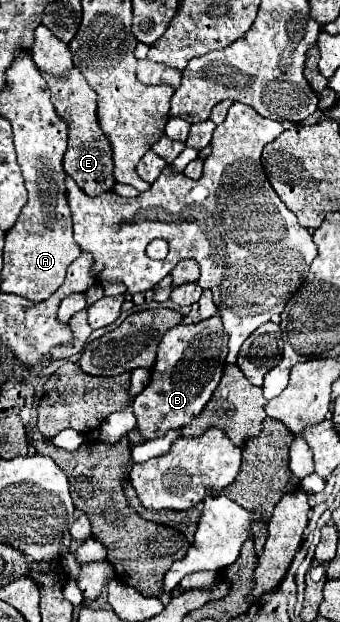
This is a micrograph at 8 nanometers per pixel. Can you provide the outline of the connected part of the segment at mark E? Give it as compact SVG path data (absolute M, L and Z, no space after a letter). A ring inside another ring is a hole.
M71 70L67 78L45 78L51 90L51 102L63 118L69 122L69 144L67 152L63 156L63 168L65 174L69 174L79 188L85 190L89 196L99 196L103 192L109 192L115 184L113 178L113 162L111 162L111 146L107 138L103 136L99 124L97 124L97 94L87 86L87 80L79 70Z

